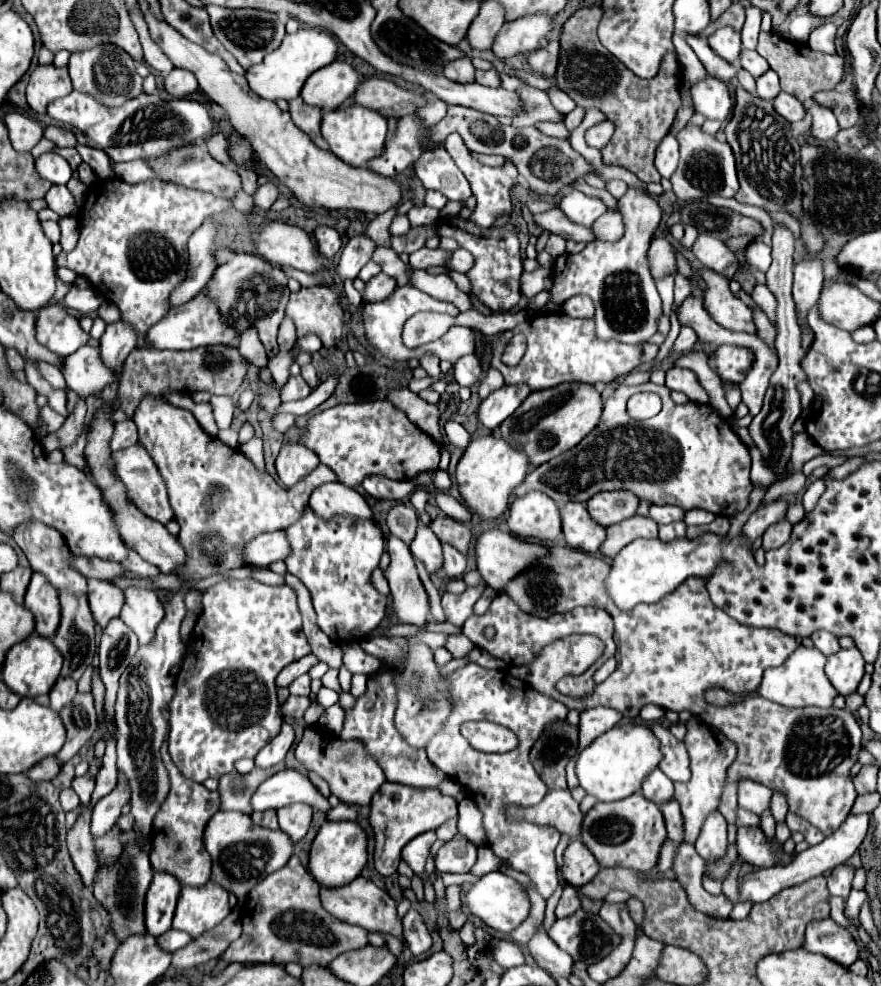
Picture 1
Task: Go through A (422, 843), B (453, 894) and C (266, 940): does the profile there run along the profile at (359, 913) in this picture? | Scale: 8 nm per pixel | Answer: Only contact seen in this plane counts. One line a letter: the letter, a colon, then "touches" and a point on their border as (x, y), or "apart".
A: apart
B: apart
C: touches (337, 917)

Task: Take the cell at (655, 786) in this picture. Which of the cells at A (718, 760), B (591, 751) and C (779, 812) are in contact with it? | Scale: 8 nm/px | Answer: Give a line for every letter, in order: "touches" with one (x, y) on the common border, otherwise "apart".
A: touches (673, 790)
B: touches (646, 777)
C: apart

